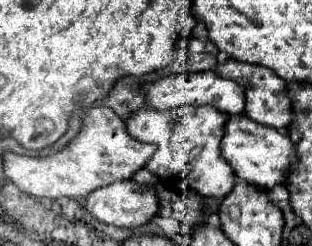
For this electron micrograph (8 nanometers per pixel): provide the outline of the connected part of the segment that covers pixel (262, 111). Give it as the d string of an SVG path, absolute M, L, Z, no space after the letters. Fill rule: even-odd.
M228 60L226 64L218 64L216 72L220 76L232 78L234 82L242 84L244 82L244 92L246 92L246 116L252 118L258 124L276 128L276 130L286 130L292 122L292 100L288 94L288 84L286 80L282 80L280 76L276 76L274 72L270 72L268 68L262 66L254 66L254 64L242 64L238 60Z

